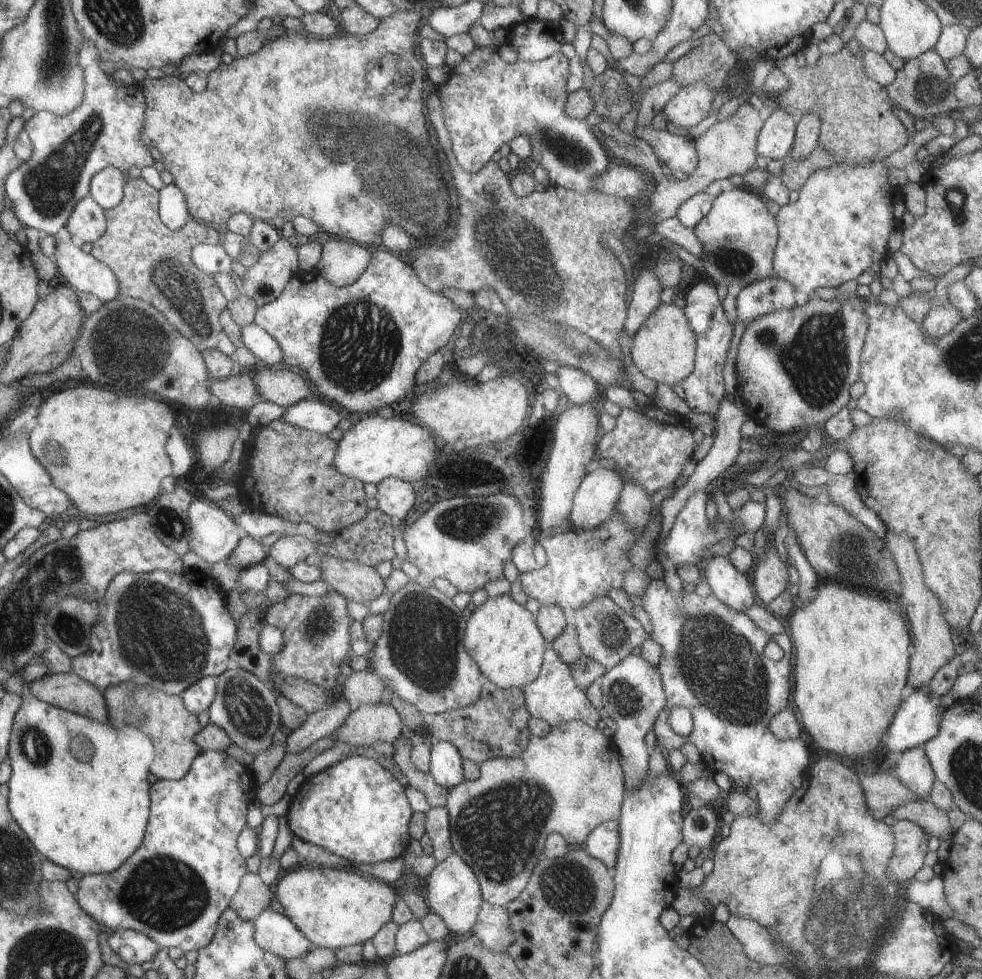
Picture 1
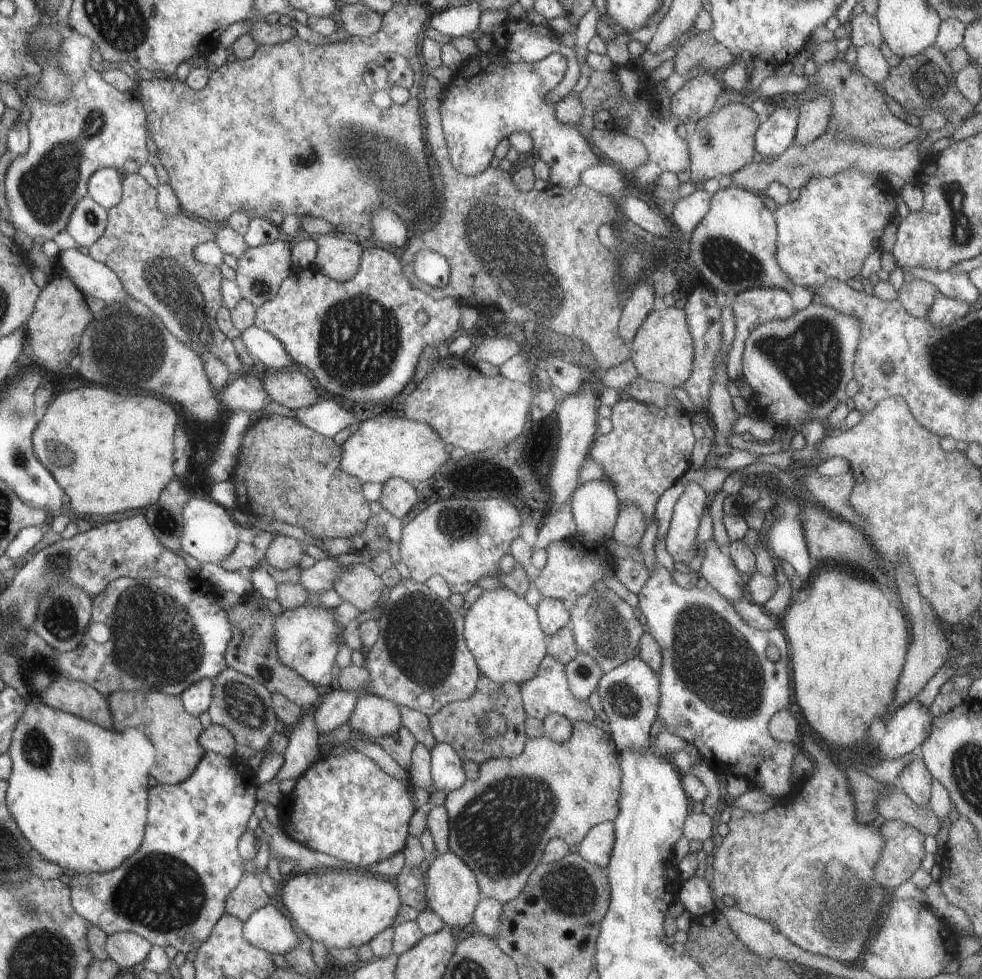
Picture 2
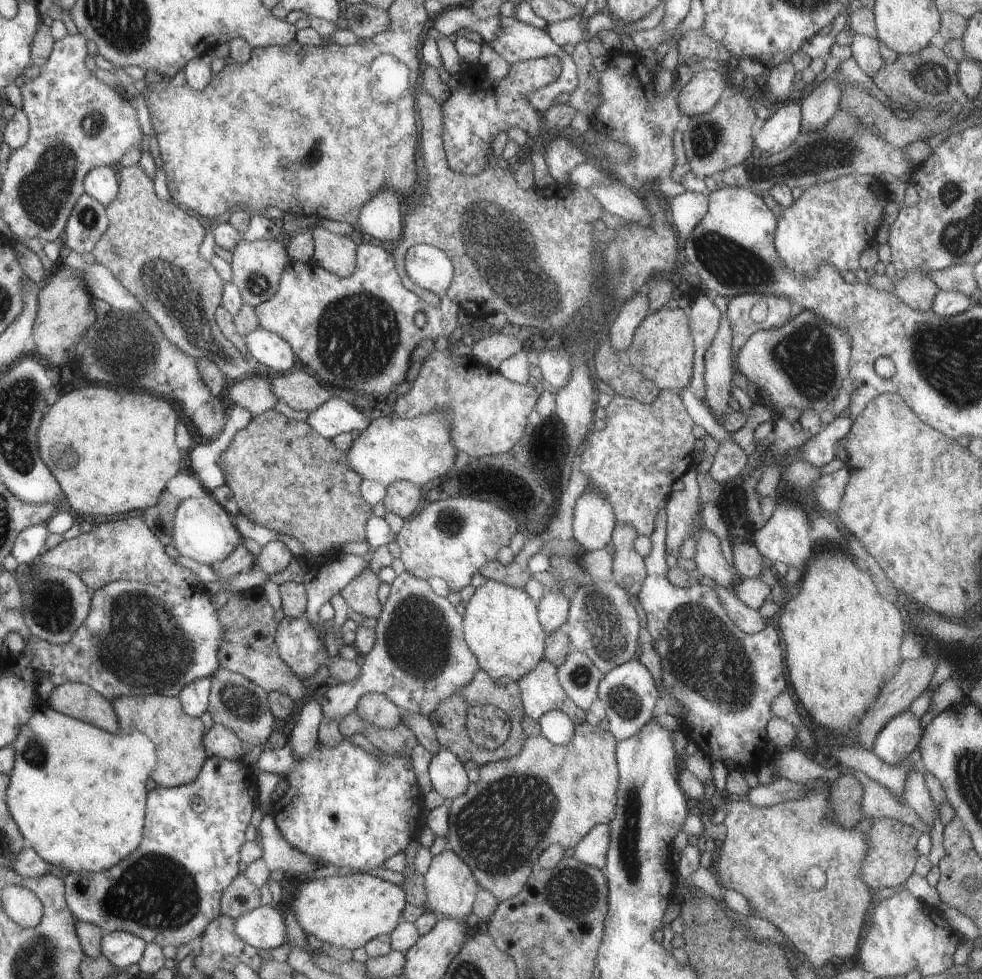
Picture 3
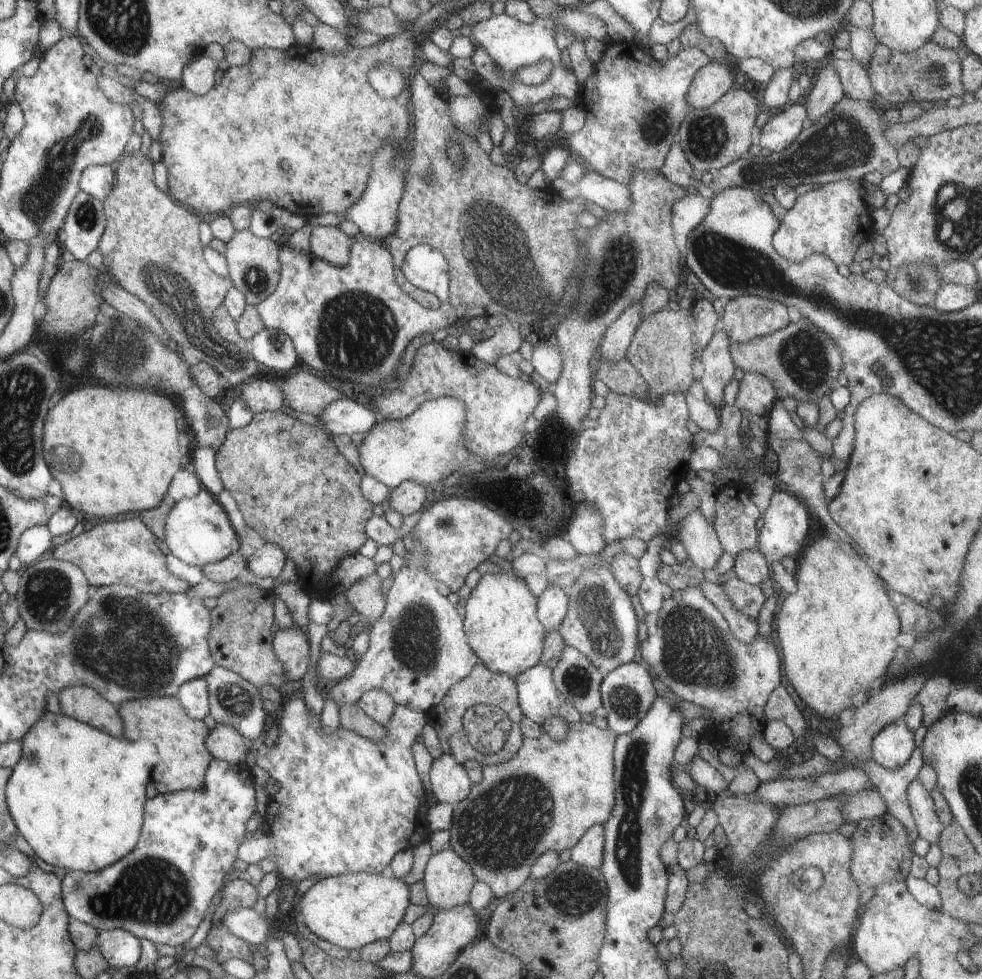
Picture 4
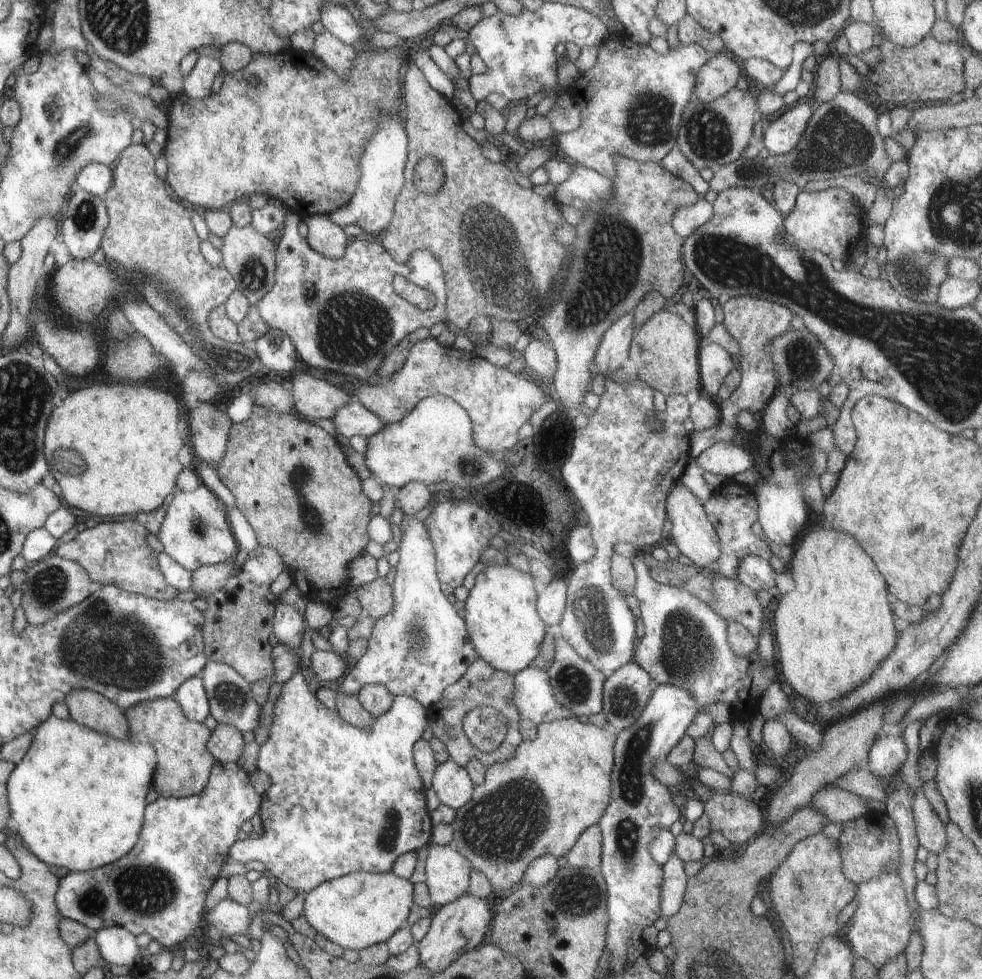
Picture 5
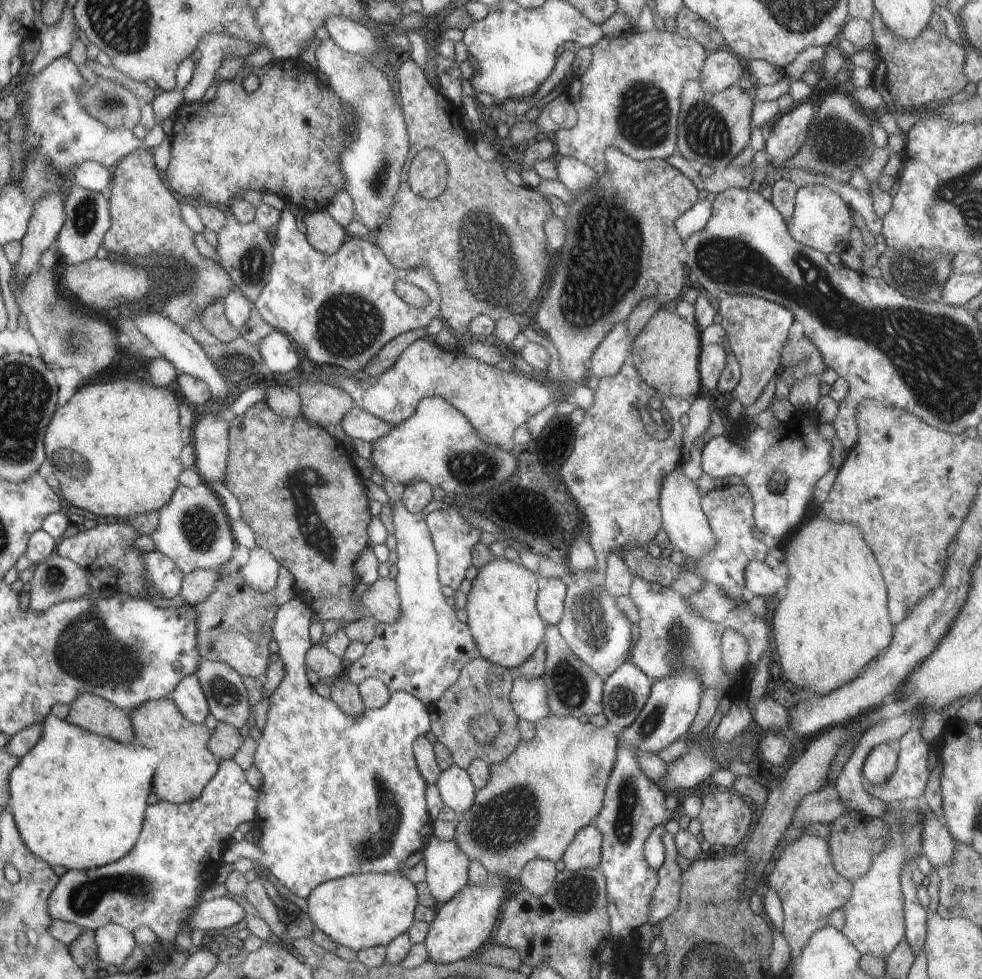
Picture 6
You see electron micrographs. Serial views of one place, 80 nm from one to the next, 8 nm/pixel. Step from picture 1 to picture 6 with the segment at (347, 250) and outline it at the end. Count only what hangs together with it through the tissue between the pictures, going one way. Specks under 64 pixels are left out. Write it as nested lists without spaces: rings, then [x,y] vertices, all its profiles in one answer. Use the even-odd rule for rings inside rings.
[[[324,210],[305,213],[302,219],[307,232],[305,235],[312,247],[322,251],[323,254],[338,253],[338,248],[346,242],[347,233],[330,214]]]

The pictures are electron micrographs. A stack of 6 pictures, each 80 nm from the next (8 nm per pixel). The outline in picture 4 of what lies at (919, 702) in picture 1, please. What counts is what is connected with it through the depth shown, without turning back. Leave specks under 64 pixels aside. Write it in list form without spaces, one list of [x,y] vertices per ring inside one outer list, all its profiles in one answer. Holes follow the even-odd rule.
[[[904,718],[886,726],[872,742],[872,758],[888,770],[906,766],[916,749],[914,734],[910,732]]]

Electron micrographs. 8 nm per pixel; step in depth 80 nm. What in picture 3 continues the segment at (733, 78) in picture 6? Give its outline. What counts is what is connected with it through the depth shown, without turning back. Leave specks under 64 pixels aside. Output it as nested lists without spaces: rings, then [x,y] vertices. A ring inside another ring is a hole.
[[[701,69],[678,94],[680,112],[689,117],[706,114],[721,100],[728,85],[726,74],[718,70]]]

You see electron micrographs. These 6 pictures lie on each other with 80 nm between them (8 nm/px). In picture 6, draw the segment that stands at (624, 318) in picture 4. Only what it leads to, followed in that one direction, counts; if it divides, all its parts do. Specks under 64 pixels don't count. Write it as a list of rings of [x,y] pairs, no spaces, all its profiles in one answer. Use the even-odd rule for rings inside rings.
[[[626,321],[616,324],[604,341],[594,350],[588,365],[591,375],[602,379],[615,376],[625,366],[625,360],[630,352],[630,334]]]

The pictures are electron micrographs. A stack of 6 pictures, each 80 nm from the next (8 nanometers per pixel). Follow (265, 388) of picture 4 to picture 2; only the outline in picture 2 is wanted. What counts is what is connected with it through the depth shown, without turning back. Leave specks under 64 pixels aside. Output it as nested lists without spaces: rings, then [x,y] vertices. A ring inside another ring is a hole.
[[[252,374],[238,376],[233,382],[226,384],[217,395],[219,402],[224,402],[230,411],[242,410],[253,413],[266,408],[271,402],[261,380]]]

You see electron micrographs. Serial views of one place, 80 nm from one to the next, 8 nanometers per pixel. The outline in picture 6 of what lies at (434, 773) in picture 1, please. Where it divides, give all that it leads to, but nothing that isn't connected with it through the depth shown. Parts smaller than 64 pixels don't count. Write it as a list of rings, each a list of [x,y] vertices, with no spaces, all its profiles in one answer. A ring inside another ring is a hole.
[[[456,764],[442,771],[436,784],[442,802],[456,814],[464,814],[474,804],[477,789],[467,772]]]

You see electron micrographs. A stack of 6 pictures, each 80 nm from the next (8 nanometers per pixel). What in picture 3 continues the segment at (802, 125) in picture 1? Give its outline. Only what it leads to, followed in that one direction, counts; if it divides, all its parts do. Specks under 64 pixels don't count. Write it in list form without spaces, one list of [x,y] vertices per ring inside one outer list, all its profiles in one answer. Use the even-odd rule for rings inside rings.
[[[824,78],[800,101],[804,134],[820,130],[839,110],[842,90],[831,78]]]

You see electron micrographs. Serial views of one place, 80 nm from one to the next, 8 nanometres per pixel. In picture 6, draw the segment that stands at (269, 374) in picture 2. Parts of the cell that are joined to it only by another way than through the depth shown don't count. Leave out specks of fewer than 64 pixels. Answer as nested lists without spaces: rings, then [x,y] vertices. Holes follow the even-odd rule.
[[[303,381],[298,392],[302,400],[302,417],[325,429],[330,425],[340,425],[346,414],[356,407],[350,395],[326,382]]]

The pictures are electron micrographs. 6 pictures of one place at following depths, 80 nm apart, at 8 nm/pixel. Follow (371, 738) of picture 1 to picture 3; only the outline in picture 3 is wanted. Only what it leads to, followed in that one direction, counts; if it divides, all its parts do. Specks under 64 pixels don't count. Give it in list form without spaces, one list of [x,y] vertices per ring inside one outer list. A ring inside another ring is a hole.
[[[369,693],[360,698],[356,714],[360,714],[368,724],[378,728],[391,730],[401,724],[402,711],[396,707],[384,694]]]

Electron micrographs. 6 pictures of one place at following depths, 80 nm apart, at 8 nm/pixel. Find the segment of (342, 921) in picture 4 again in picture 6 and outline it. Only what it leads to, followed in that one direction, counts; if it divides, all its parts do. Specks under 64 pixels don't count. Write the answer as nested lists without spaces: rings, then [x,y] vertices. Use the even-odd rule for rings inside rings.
[[[367,873],[348,875],[324,882],[315,889],[308,902],[308,916],[318,930],[330,936],[338,945],[360,950],[386,946],[415,922],[418,892],[409,878],[400,873]]]

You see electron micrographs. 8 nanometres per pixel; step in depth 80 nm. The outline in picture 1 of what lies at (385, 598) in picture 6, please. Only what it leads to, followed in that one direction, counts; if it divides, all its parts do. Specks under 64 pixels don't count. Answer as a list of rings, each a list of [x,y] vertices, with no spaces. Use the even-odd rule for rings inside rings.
[[[322,555],[319,558],[318,565],[320,566],[320,570],[322,570],[321,580],[326,582],[333,591],[342,594],[347,601],[369,605],[373,600],[384,594],[384,588],[386,588],[385,581],[374,567],[360,562],[338,559],[329,555]]]

